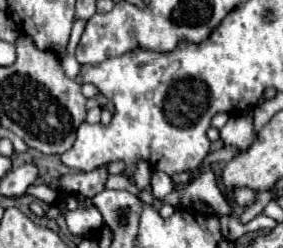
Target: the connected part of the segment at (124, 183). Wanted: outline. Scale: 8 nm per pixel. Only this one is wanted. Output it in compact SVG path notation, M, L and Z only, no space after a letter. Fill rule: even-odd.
M122 174L109 175L105 189L127 190L133 194L139 192L137 186Z

